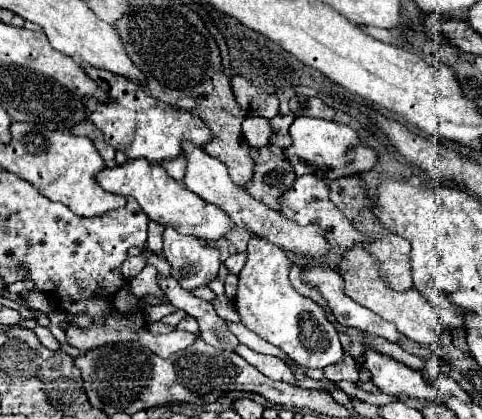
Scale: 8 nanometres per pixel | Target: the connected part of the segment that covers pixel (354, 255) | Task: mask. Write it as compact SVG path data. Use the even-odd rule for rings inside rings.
M357 242L357 246L353 246L351 250L347 250L343 256L341 256L341 264L339 264L339 272L343 276L343 286L345 286L345 294L349 298L353 298L357 304L369 308L371 312L375 312L377 316L381 316L383 320L389 320L397 326L397 330L401 334L405 334L407 338L419 342L419 344L431 344L431 330L433 332L441 332L441 330L463 330L463 310L455 308L455 306L447 306L445 308L445 314L439 316L437 310L431 306L431 302L421 296L415 288L409 288L409 290L403 290L403 292L397 292L397 290L391 290L381 274L379 268L377 268L377 262L375 258L371 258L363 244Z

